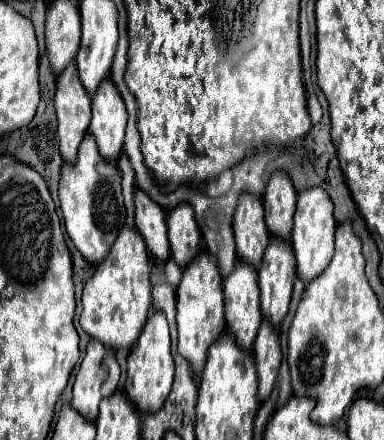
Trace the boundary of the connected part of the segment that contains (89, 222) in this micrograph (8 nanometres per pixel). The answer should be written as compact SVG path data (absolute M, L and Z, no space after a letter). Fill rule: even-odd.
M92 135L84 137L78 151L78 161L74 165L62 165L58 193L60 207L64 213L64 225L72 243L88 263L100 263L108 255L116 235L124 227L126 211L120 189L120 173L114 163L110 165L104 159L100 159Z

